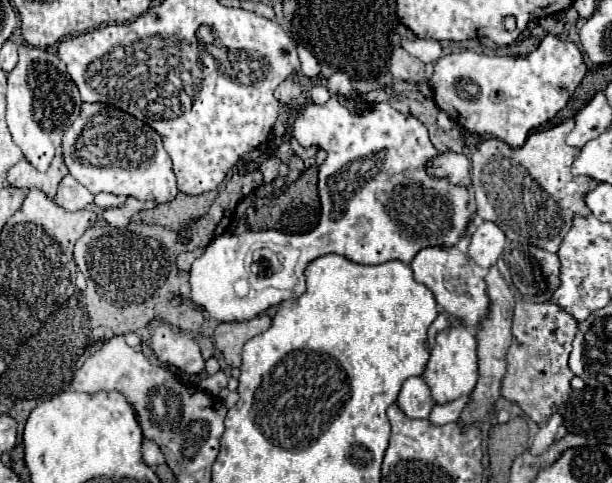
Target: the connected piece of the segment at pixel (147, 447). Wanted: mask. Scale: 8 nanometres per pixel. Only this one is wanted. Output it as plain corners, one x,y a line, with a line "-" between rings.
143,441
143,461
149,465
149,467
157,467
157,465
161,465
163,461
165,461
165,457
163,457
163,453
161,453
161,449
153,443
153,441

